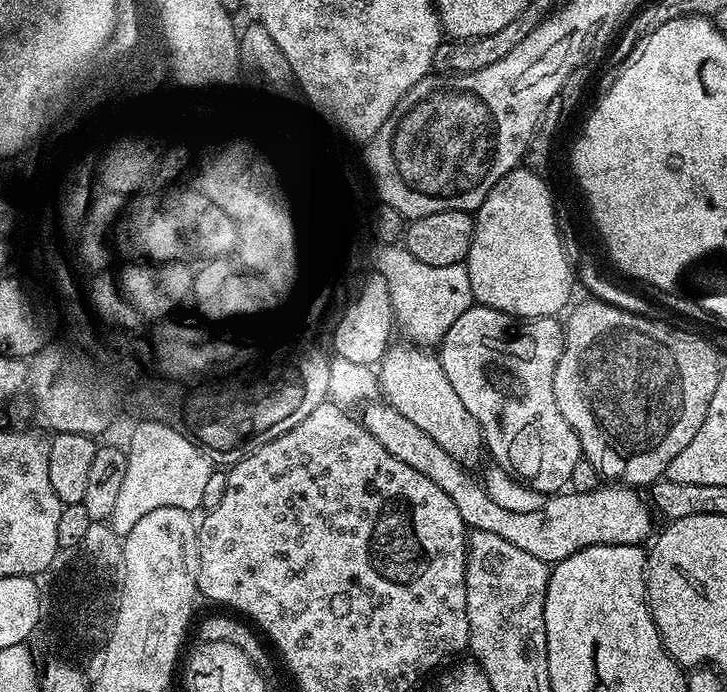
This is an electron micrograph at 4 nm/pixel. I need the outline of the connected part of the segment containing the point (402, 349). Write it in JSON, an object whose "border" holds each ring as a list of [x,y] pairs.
{"border":[[[403,343],[389,344],[386,354],[378,365],[378,379],[387,404],[394,410],[398,410],[398,414],[402,414],[402,418],[410,418],[410,422],[414,422],[414,426],[418,426],[418,430],[430,434],[430,438],[434,438],[434,442],[438,442],[438,446],[442,446],[442,450],[446,450],[446,454],[450,454],[450,458],[454,458],[454,462],[458,462],[461,468],[475,469],[475,464],[483,456],[486,456],[484,431],[478,426],[474,414],[470,414],[470,410],[466,410],[466,406],[462,406],[462,398],[458,398],[454,386],[450,386],[450,378],[446,378],[446,370],[442,370],[439,355],[419,344]]]}

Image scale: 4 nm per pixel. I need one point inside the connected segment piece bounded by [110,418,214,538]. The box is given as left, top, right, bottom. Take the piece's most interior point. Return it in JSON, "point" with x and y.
{"point":[163,470]}

